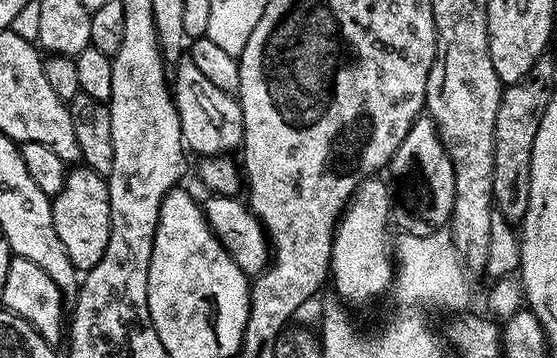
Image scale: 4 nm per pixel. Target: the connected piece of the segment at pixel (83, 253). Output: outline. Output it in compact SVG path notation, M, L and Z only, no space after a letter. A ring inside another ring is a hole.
M73 167L62 190L51 197L51 201L54 230L58 230L58 238L62 238L62 246L66 246L66 254L77 273L83 274L98 266L98 262L102 262L102 254L106 254L106 242L110 242L110 194L107 179L89 168Z

